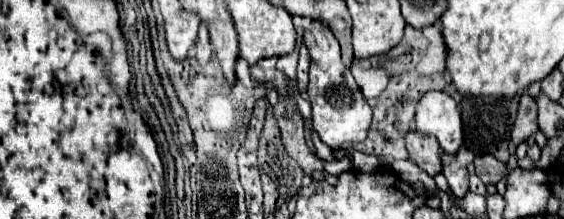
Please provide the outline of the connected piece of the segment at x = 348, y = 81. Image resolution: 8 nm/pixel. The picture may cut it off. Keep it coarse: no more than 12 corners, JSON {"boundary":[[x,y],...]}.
{"boundary":[[313,21],[313,129],[331,149],[365,141],[371,107],[341,63],[329,25]]}

